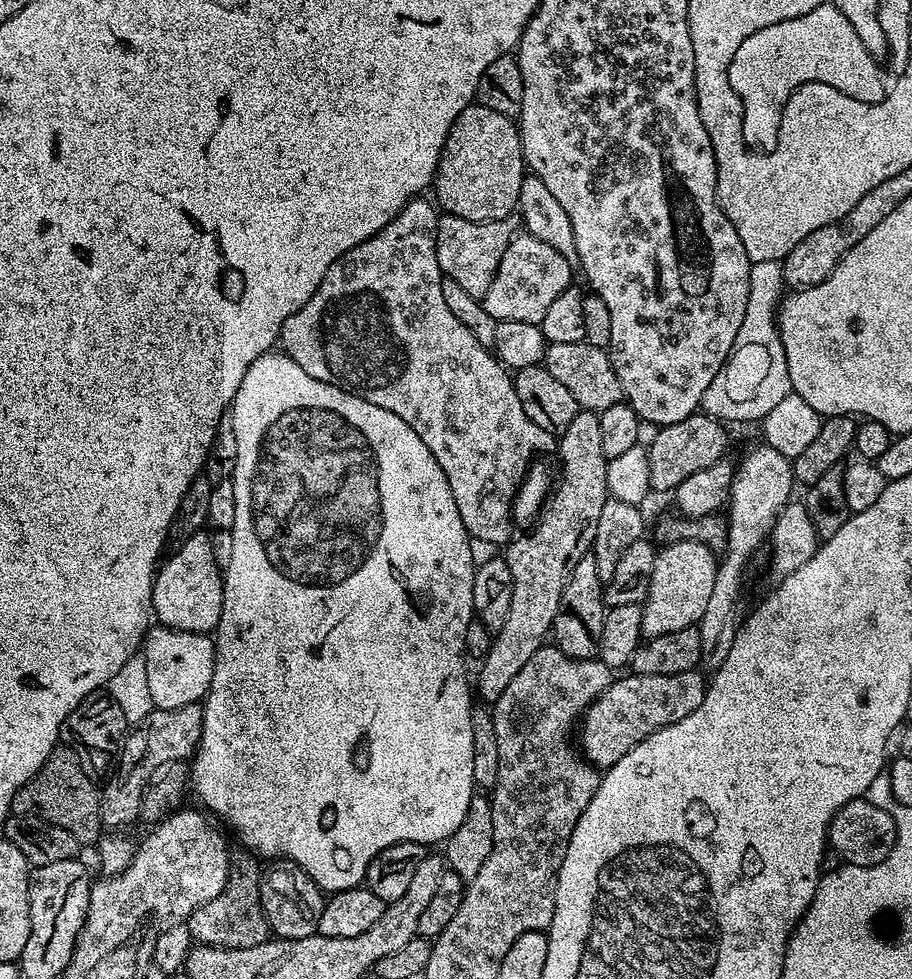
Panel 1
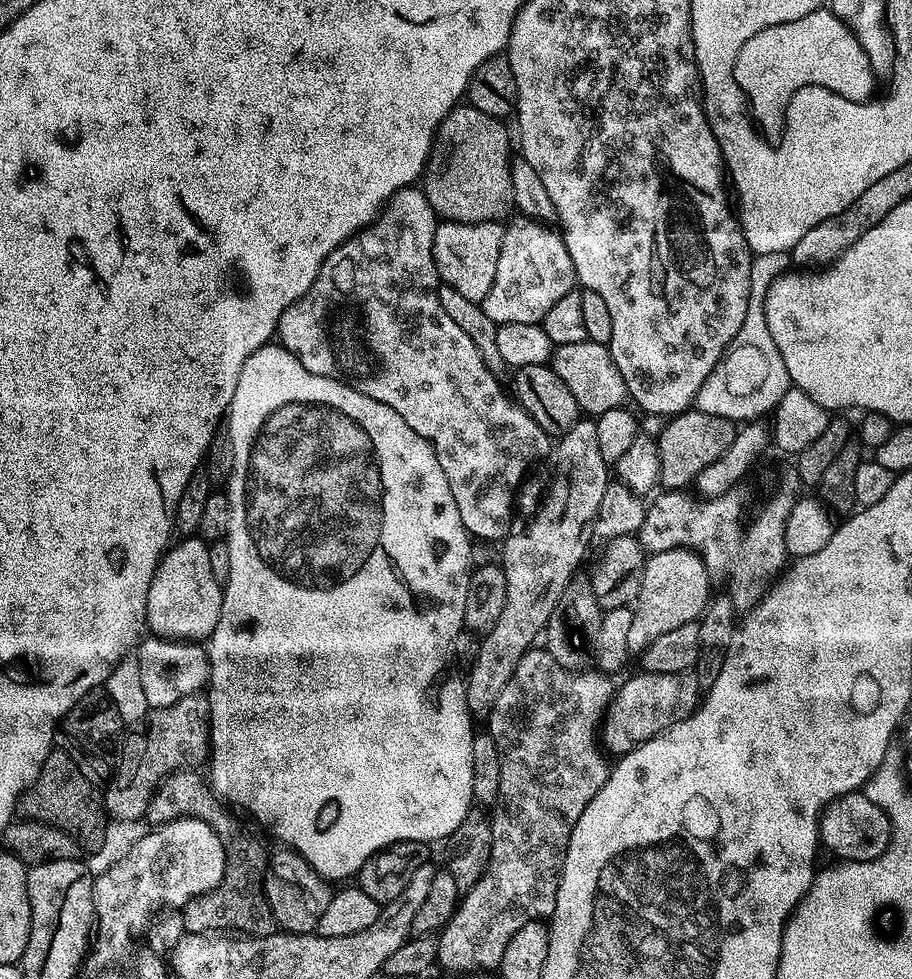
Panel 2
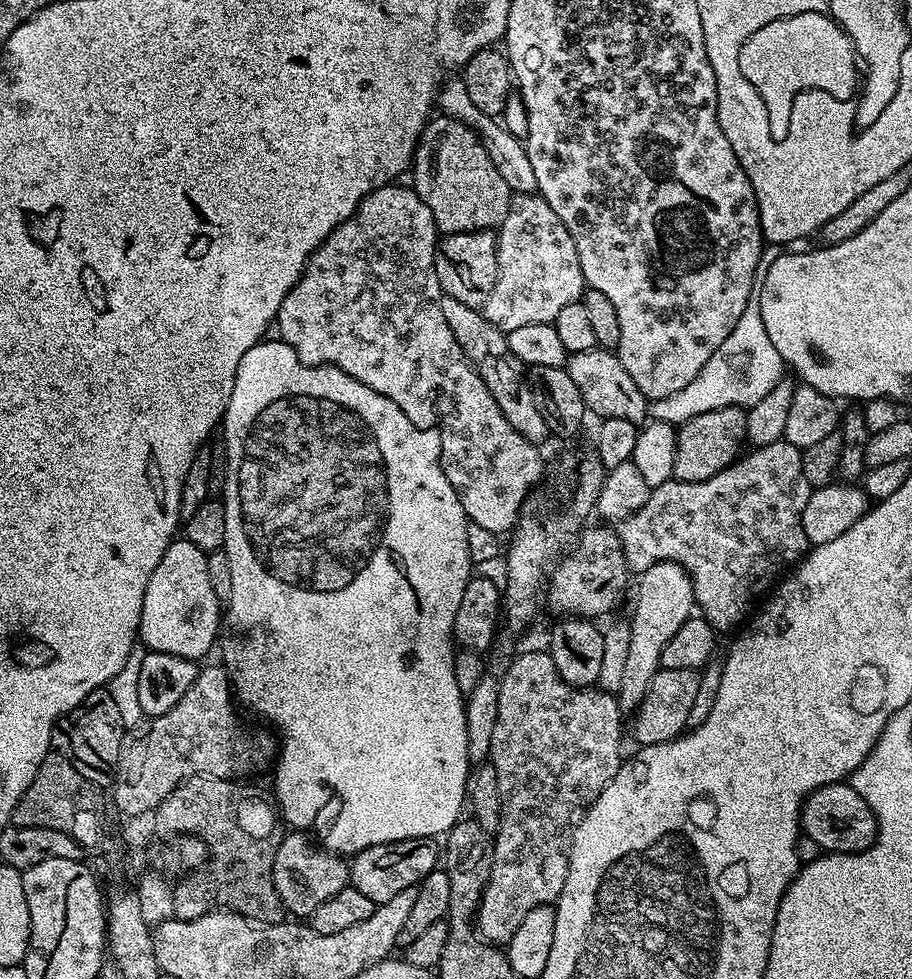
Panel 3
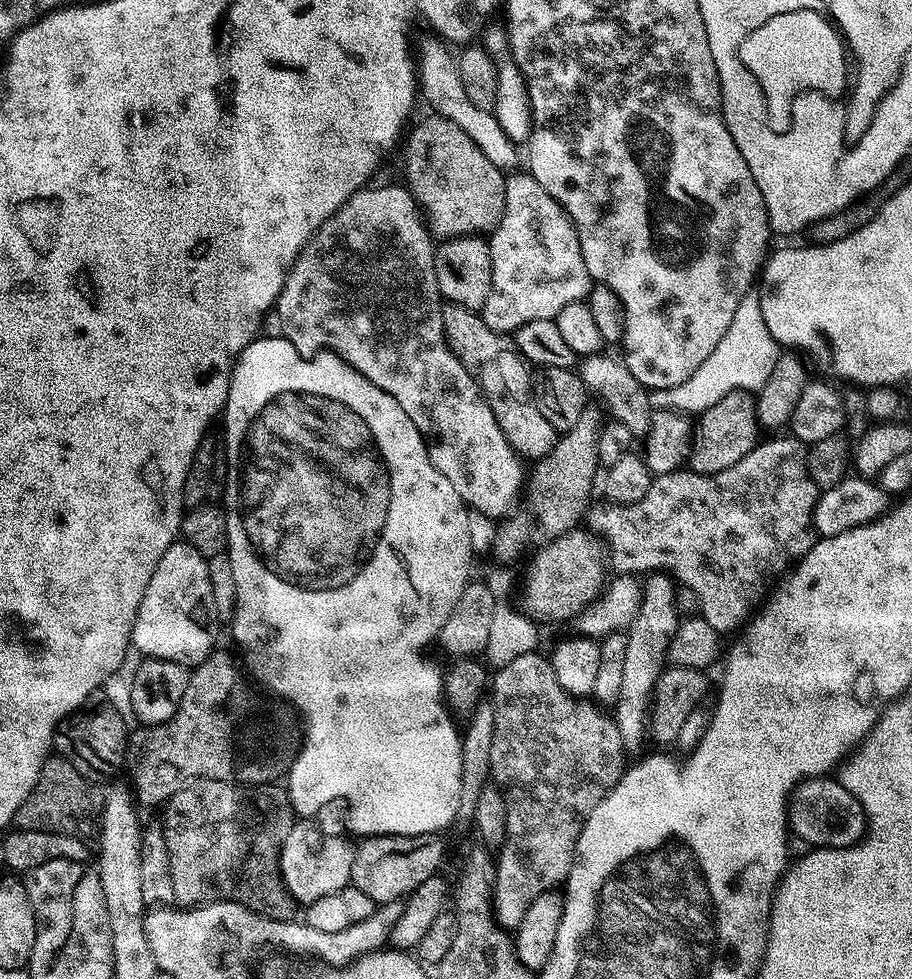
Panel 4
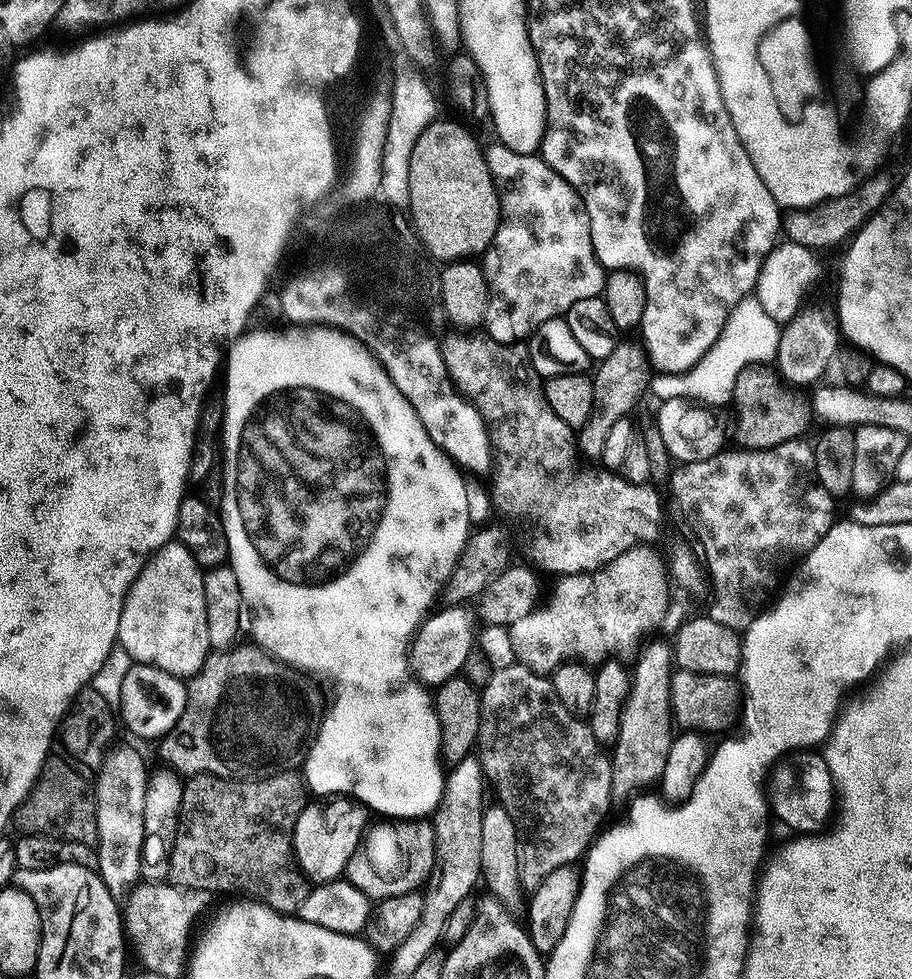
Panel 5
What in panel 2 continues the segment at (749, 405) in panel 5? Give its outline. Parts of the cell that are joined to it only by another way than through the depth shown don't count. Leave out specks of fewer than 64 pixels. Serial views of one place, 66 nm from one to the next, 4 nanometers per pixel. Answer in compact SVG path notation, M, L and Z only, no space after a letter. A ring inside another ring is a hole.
M699 410L677 412L667 421L668 424L658 435L660 449L660 484L668 490L684 490L689 487L710 466L710 462L718 462L726 450L730 450L730 442L734 442L737 425L733 421L706 414Z

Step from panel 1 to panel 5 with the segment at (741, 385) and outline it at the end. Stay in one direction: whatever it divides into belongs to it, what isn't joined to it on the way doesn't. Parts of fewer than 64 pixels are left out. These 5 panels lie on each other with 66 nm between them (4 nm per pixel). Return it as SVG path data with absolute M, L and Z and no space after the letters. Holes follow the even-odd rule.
M755 294L744 296L742 302L734 306L730 318L726 318L726 326L722 326L722 334L718 334L714 346L710 346L706 354L702 354L699 362L689 372L653 375L650 380L650 392L661 396L664 400L705 400L708 404L727 405L732 398L734 382L738 382L738 374L742 374L753 366L768 366L775 361L781 331L781 325L777 324L774 318L770 318L766 310L762 310L762 302L758 302Z

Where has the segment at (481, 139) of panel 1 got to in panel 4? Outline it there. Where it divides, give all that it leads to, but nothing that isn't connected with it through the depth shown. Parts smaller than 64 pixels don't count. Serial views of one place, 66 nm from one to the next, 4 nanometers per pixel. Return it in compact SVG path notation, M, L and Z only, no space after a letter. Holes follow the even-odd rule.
M428 114L421 124L413 126L408 145L404 148L404 176L408 179L406 187L420 207L433 237L445 241L456 236L490 234L500 225L506 206L505 173L494 166L494 162L490 162L490 158L486 158L486 154L474 146L474 141L461 128L454 126L454 122L450 122L450 118Z

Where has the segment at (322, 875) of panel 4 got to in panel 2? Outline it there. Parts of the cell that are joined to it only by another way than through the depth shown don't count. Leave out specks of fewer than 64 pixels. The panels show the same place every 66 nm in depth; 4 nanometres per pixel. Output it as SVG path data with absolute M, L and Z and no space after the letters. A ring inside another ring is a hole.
M287 846L279 850L281 852L271 853L268 872L264 876L264 893L272 911L272 919L288 934L315 933L318 918L322 918L322 910L330 906L333 885L320 876L299 853Z

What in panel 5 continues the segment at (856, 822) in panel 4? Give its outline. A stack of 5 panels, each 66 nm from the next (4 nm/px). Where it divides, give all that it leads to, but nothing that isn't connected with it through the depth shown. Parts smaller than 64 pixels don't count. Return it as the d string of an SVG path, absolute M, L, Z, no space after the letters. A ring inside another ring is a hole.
M804 754L797 764L781 763L771 773L770 787L767 789L770 801L770 812L796 834L820 834L829 827L828 819L834 808L834 785L832 775L824 765L824 757L820 754Z

